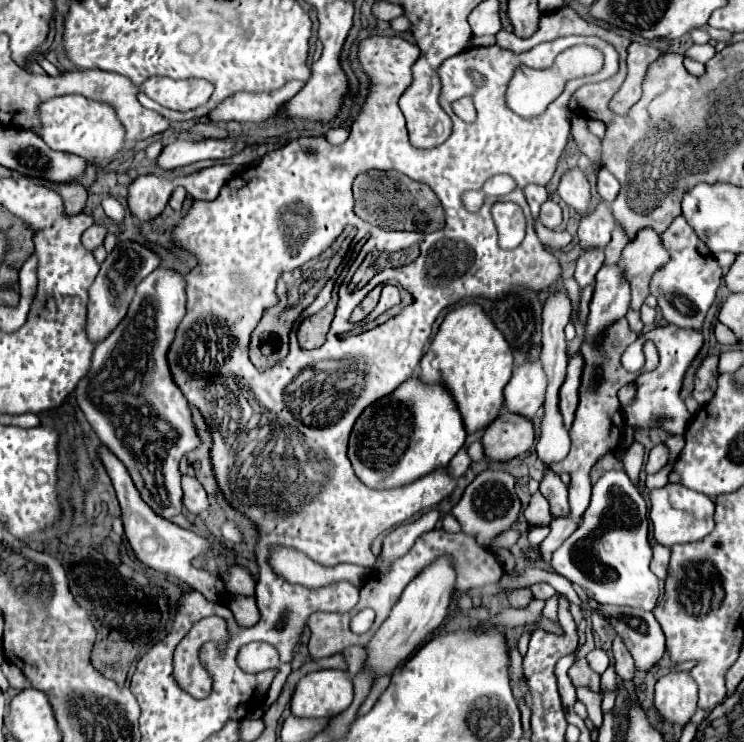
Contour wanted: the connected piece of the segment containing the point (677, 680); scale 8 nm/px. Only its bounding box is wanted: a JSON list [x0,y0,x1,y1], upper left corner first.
[654,672,698,724]

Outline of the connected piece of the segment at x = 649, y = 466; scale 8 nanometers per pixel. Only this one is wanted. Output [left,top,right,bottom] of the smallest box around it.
[644,444,668,474]

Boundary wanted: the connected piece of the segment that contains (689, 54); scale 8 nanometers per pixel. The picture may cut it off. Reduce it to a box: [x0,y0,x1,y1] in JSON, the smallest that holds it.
[684,44,714,64]

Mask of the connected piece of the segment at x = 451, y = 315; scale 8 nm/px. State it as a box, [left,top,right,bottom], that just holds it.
[420,302,512,432]

